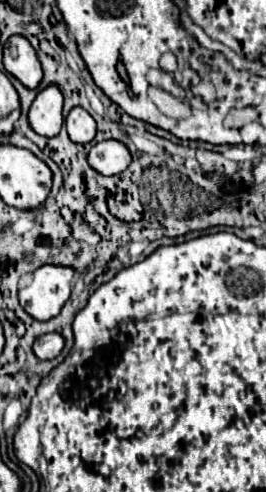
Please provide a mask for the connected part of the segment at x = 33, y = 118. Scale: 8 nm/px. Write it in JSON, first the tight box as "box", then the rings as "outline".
{"box":[29,85,63,137],"outline":[[[57,85],[41,89],[29,109],[29,123],[33,131],[37,131],[43,137],[57,135],[63,125],[61,107],[63,107],[63,95]]]}

